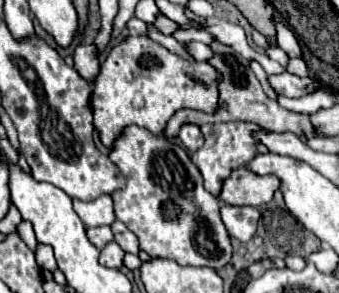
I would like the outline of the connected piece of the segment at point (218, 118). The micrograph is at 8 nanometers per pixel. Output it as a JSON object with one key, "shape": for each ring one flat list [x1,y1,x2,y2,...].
{"shape":[[213,41,211,45,211,51,215,53,207,63,211,63,211,67,215,67,215,71,219,73,219,79,217,79,217,87,219,91,227,91,227,107,221,107,217,113,203,113,203,111,193,111,193,109,181,109,177,111,169,123,167,123,167,129,165,129,165,135,167,137,175,137,179,127,183,123,195,123,195,125,203,125,203,123,221,123,221,121,249,121,249,123,255,123,259,127,263,127,265,131,275,131,275,133,295,133,297,137,305,135,307,139,309,137,319,137,319,133,315,131,315,127,311,125,309,121,309,115,303,115,303,113,293,113,293,111,287,111,283,109,275,99,269,99,257,77,253,75,253,71,249,69,249,61,245,57,241,57,239,53,235,53,231,47,219,43,219,41]]}

